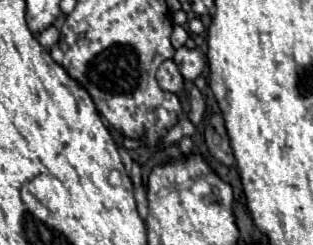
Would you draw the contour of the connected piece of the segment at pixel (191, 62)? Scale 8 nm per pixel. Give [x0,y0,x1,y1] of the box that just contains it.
[173,46,205,80]

